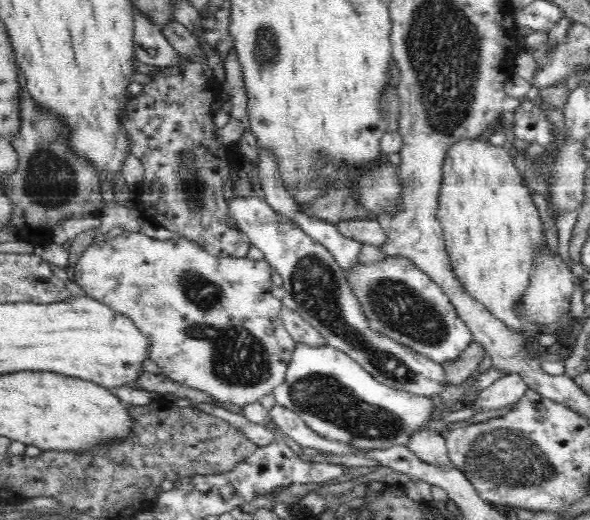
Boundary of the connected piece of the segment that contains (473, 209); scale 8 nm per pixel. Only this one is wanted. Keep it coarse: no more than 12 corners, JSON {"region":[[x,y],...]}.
{"region":[[508,144],[444,153],[436,218],[466,291],[516,332],[544,225]]}

